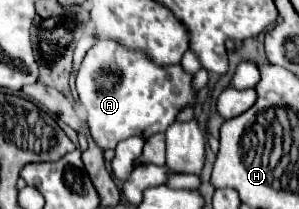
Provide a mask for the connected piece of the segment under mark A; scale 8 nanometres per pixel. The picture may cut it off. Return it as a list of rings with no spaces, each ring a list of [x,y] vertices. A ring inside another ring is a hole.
[[[113,39],[97,41],[83,57],[83,63],[77,71],[77,93],[83,107],[87,109],[87,123],[91,135],[97,141],[97,145],[101,145],[101,149],[115,149],[119,141],[133,135],[149,139],[155,133],[163,133],[177,119],[181,109],[195,107],[197,103],[197,91],[193,89],[193,75],[187,73],[179,63],[167,67],[157,65],[145,51],[129,49]]]

